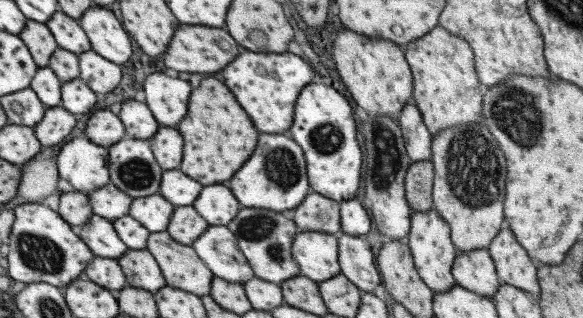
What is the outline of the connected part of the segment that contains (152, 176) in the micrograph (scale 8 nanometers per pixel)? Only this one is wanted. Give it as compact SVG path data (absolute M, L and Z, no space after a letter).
M123 137L107 148L106 167L109 183L131 198L156 194L160 183L161 167L153 158L148 140Z

